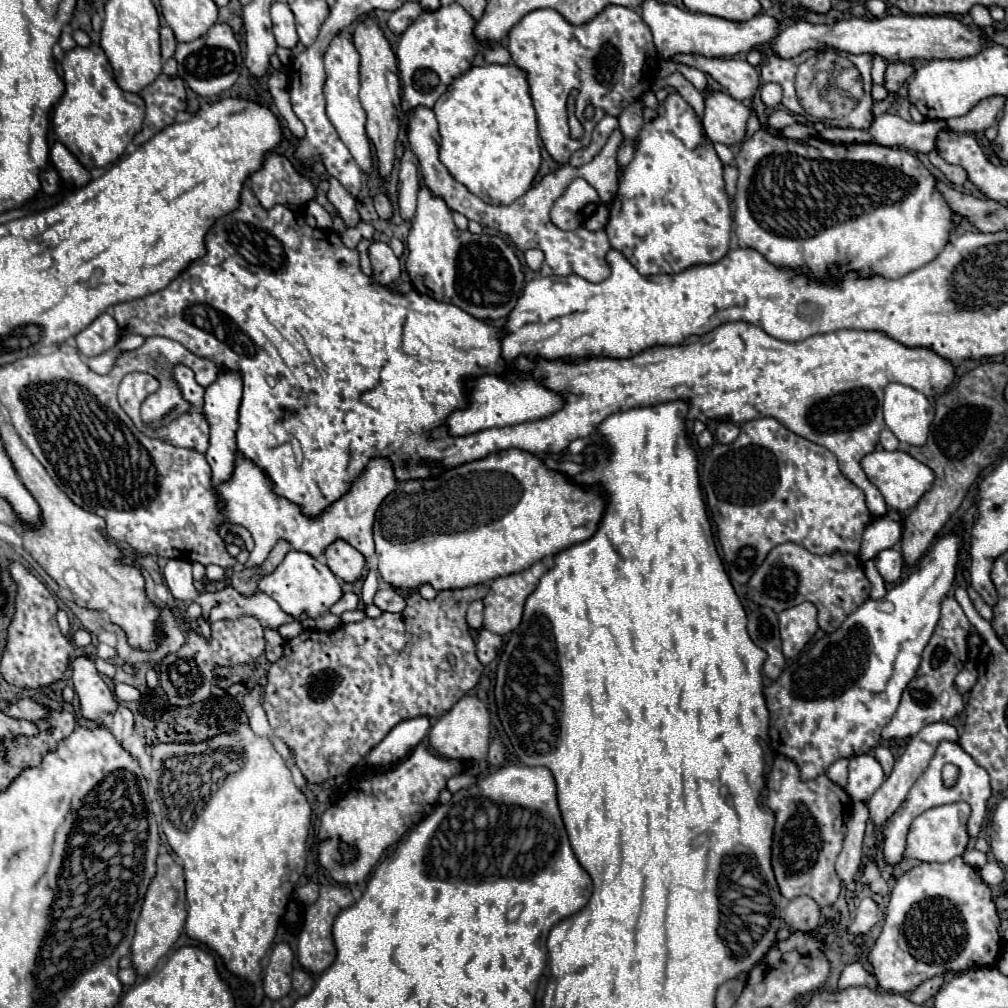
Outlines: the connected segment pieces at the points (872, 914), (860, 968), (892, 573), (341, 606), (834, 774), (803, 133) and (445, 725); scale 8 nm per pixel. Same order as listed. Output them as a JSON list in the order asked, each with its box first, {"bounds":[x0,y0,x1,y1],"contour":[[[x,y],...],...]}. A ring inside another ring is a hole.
[{"bounds":[849,898,883,936],"contour":[[[863,898],[861,904],[857,906],[857,914],[855,920],[849,926],[849,932],[853,936],[863,936],[867,934],[879,920],[883,918],[883,910],[881,906],[873,900],[873,898]]]},{"bounds":[837,960,877,990],"contour":[[[861,960],[857,962],[851,962],[843,968],[841,976],[839,976],[839,982],[837,982],[837,990],[845,990],[845,988],[851,988],[851,986],[867,986],[867,988],[877,988],[877,980],[871,972],[867,972],[865,964]]]},{"bounds":[875,548,903,584],"contour":[[[897,548],[881,550],[875,556],[875,566],[877,566],[877,570],[885,582],[889,582],[889,584],[897,582],[901,576],[901,568],[903,568],[903,556]]]},{"bounds":[329,592,359,616],"contour":[[[347,592],[337,604],[333,604],[333,608],[329,612],[335,614],[335,616],[341,616],[345,610],[355,610],[357,604],[359,604],[359,596],[353,594],[353,592]]]},{"bounds":[827,758,849,786],"contour":[[[841,758],[841,760],[837,760],[835,764],[831,764],[829,770],[827,770],[827,776],[829,776],[835,784],[839,784],[839,786],[845,786],[845,784],[847,784],[847,764],[849,764],[849,760],[847,760],[847,758]]]},{"bounds":[781,124,818,140],"contour":[[[793,124],[793,126],[787,126],[781,134],[783,134],[785,138],[803,140],[803,138],[816,137],[818,132],[813,126],[807,126],[807,124]]]},{"bounds":[429,696,491,762],"contour":[[[475,696],[461,698],[445,716],[441,716],[429,730],[429,746],[443,758],[451,760],[479,760],[485,762],[491,734],[491,720],[485,704]]]}]

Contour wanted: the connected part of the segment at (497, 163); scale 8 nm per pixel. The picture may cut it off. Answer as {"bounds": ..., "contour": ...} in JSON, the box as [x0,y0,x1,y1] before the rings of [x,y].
{"bounds":[433,64,541,204],"contour":[[[485,64],[469,68],[465,74],[453,80],[451,92],[445,98],[437,100],[433,112],[437,116],[441,134],[439,160],[449,170],[449,174],[469,192],[473,192],[487,204],[511,204],[531,188],[541,164],[537,142],[537,114],[531,102],[527,78],[517,66]]]}

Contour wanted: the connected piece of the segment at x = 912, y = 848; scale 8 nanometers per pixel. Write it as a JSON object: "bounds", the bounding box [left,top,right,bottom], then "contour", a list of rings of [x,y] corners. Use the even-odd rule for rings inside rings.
{"bounds":[905,802,969,862],"contour":[[[953,802],[953,804],[931,808],[913,820],[913,826],[907,836],[905,858],[917,858],[923,862],[949,862],[951,858],[961,856],[967,850],[967,846],[969,846],[967,804]],[[963,814],[965,814],[965,822],[963,822]]]}

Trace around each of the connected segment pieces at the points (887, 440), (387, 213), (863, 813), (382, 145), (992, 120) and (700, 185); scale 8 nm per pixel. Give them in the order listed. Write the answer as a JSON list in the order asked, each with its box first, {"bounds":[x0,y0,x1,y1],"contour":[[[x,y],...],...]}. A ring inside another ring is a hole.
[{"bounds":[879,430,899,450],"contour":[[[883,430],[879,436],[879,442],[885,450],[897,450],[899,448],[899,440],[895,438],[895,434],[891,430]]]},{"bounds":[373,194,393,220],"contour":[[[385,194],[373,196],[373,204],[375,204],[375,210],[377,210],[377,214],[379,214],[381,220],[389,220],[391,218],[393,208],[391,208],[391,202],[389,202],[389,198]]]},{"bounds":[835,802,869,890],"contour":[[[859,802],[859,806],[853,806],[851,820],[847,824],[847,836],[843,842],[843,850],[837,856],[835,870],[839,880],[845,884],[847,890],[855,890],[855,878],[861,870],[861,858],[863,858],[863,838],[865,838],[865,826],[869,820],[869,808]]]},{"bounds":[353,16,401,176],"contour":[[[365,16],[355,32],[353,32],[353,44],[361,56],[361,92],[359,100],[363,104],[363,110],[367,112],[367,136],[375,144],[377,160],[379,160],[379,172],[381,176],[387,176],[393,168],[395,158],[395,140],[399,132],[399,116],[397,106],[401,102],[401,82],[399,82],[399,68],[397,58],[379,28],[377,20],[373,16]]]},{"bounds":[947,96,1005,132],"contour":[[[991,96],[981,100],[969,114],[949,118],[947,126],[953,132],[983,132],[989,126],[997,126],[1001,120],[1001,108],[1005,108],[1005,96]]]},{"bounds":[605,90,731,276],"contour":[[[671,90],[665,98],[665,102],[661,102],[657,106],[657,116],[645,120],[643,128],[639,130],[637,138],[635,138],[635,156],[629,162],[629,166],[625,166],[619,172],[619,192],[611,204],[611,216],[609,216],[609,224],[605,226],[611,248],[623,250],[625,258],[631,264],[637,264],[637,270],[643,276],[651,276],[651,274],[659,274],[659,272],[679,272],[681,268],[687,268],[689,264],[713,264],[717,260],[721,260],[721,256],[725,256],[725,252],[729,250],[729,238],[731,238],[731,208],[729,208],[729,198],[725,192],[725,180],[723,180],[723,162],[719,160],[713,142],[705,136],[705,130],[701,126],[701,122],[697,120],[693,108],[683,100],[683,96],[675,90]]]}]

